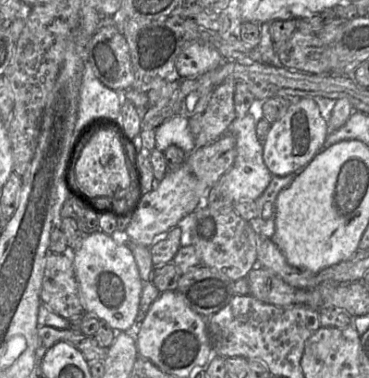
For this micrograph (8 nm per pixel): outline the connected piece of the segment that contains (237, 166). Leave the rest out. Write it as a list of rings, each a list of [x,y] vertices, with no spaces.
[[[259,106],[244,117],[236,118],[230,125],[228,133],[236,139],[236,157],[226,175],[226,188],[234,203],[240,201],[256,201],[272,180],[263,159],[263,144],[257,137],[256,124],[262,116],[259,115]]]

